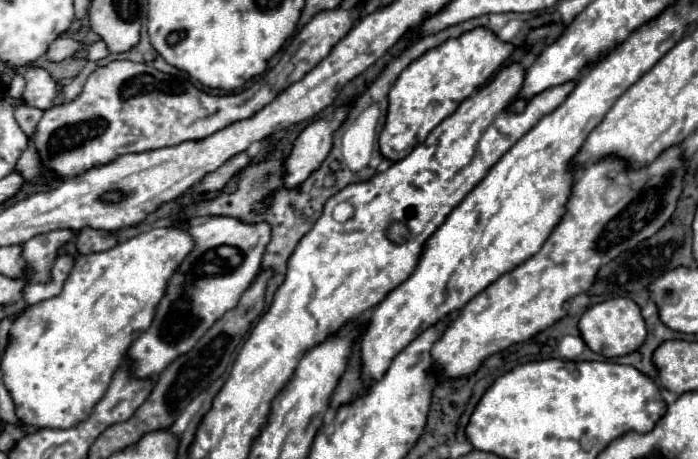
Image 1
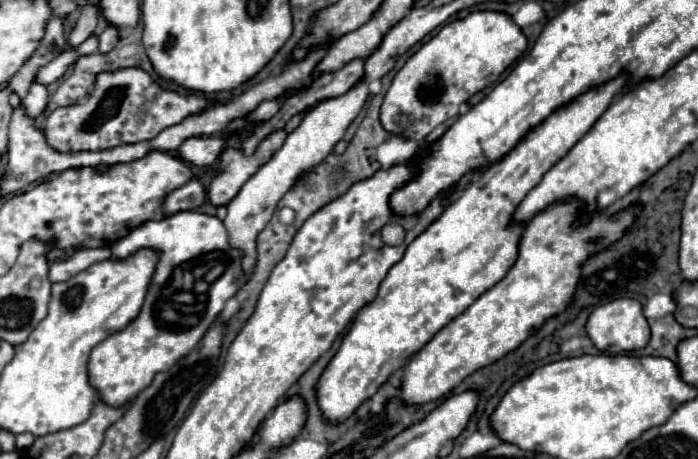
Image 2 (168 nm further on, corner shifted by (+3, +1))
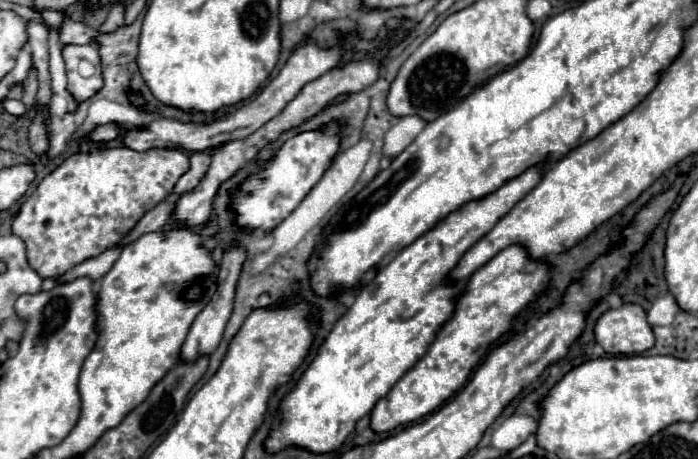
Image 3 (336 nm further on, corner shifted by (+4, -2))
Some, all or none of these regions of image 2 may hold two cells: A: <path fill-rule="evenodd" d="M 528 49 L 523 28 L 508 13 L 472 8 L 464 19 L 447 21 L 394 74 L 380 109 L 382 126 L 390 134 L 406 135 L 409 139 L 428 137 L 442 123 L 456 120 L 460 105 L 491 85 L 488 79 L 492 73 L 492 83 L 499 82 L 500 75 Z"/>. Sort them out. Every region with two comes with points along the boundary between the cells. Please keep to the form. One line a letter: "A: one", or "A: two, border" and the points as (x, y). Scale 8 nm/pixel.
A: one

